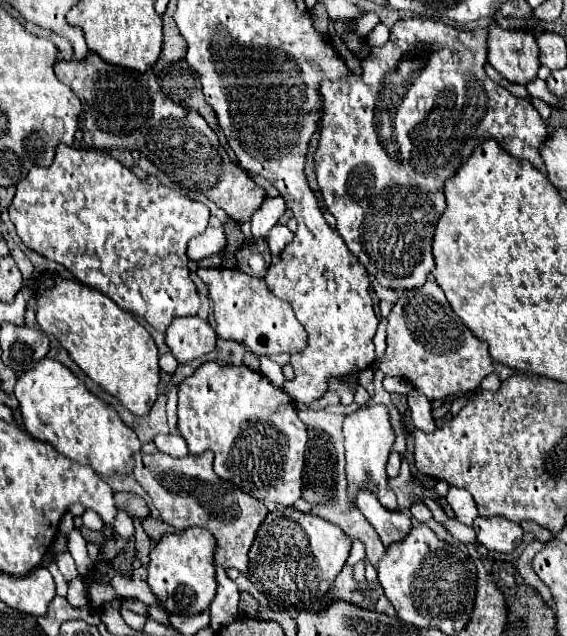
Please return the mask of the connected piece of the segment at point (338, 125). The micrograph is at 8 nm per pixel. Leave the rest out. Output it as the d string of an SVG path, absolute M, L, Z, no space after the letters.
M400 19L396 25L390 29L390 39L382 47L372 47L370 53L360 61L362 73L348 73L340 81L322 81L320 83L320 97L324 103L324 113L322 113L322 133L318 147L314 151L314 165L316 165L316 179L320 193L326 201L328 211L336 217L336 229L348 249L358 257L358 261L366 267L368 275L374 277L382 287L394 289L394 291L408 291L414 287L420 287L426 283L428 275L434 269L434 255L432 255L432 237L434 237L434 227L436 221L440 219L440 213L444 213L446 201L444 201L444 181L456 175L460 165L472 155L472 151L484 141L484 139L494 139L500 143L500 147L510 153L516 159L526 159L530 161L536 169L544 169L542 157L540 157L540 143L548 135L546 123L542 121L540 113L532 107L528 99L514 97L508 93L502 85L494 83L492 79L486 77L484 73L484 63L486 63L486 33L488 29L478 29L478 31L458 31L452 25L446 25L442 21L432 21L432 19Z

